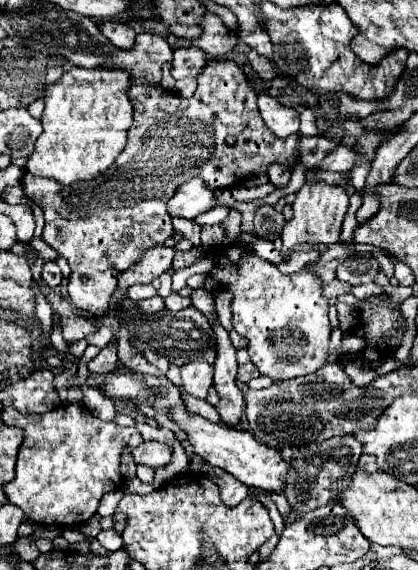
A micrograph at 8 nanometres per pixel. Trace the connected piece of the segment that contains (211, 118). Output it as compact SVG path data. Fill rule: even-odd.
M221 58L209 60L191 98L181 98L175 92L167 92L161 88L161 84L135 84L133 90L129 90L135 116L127 134L127 146L105 174L99 174L87 182L75 182L73 186L65 188L59 182L25 172L21 182L23 192L31 196L45 212L43 240L71 266L71 286L67 286L67 292L73 306L97 316L107 312L109 298L117 288L117 274L135 264L147 248L165 242L173 234L171 216L165 206L181 182L199 176L211 188L231 188L241 184L251 174L267 172L271 164L281 164L285 168L293 168L297 164L299 134L291 134L289 138L275 138L269 134L255 104L251 102L255 98L253 92L255 90L249 86L243 70L233 60ZM227 136L235 136L233 146L227 144Z

